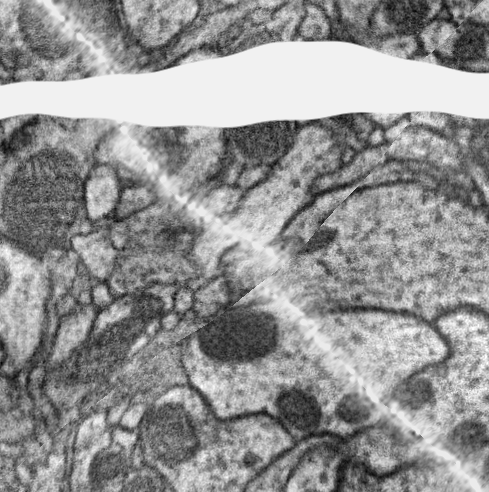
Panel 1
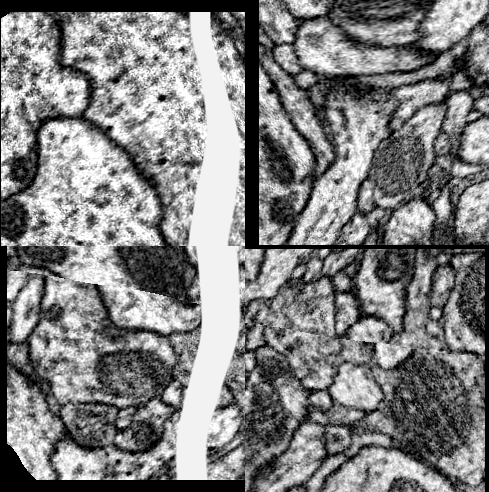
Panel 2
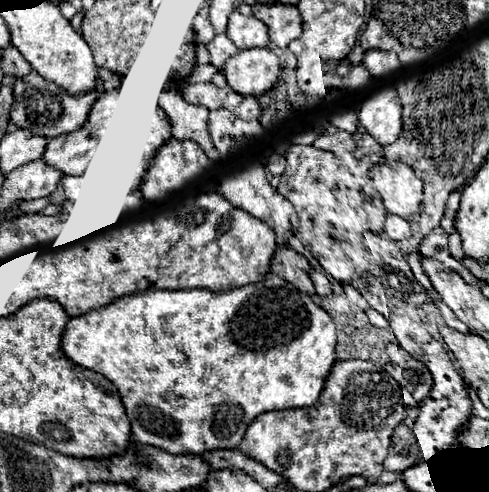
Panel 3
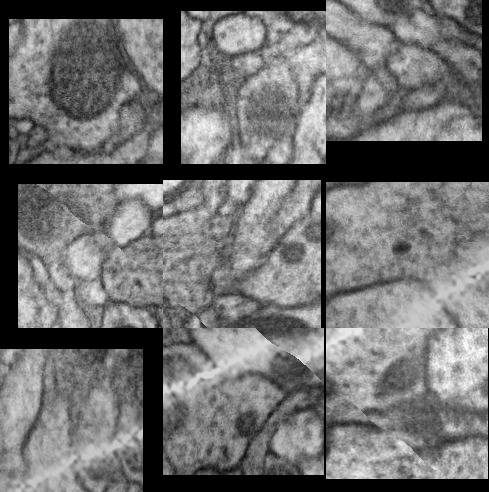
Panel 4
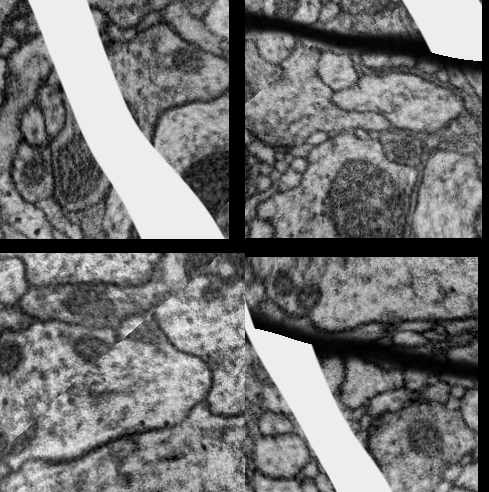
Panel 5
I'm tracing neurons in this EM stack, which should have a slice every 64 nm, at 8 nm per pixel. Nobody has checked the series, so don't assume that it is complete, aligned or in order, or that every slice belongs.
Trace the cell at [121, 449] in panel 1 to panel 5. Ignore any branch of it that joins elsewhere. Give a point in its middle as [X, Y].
[33, 174]

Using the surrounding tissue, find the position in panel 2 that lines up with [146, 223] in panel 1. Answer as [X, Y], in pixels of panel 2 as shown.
[320, 315]

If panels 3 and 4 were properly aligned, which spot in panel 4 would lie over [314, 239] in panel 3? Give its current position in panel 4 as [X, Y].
[186, 295]

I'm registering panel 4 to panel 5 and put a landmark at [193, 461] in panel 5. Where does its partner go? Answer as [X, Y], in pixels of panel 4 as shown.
[414, 239]

